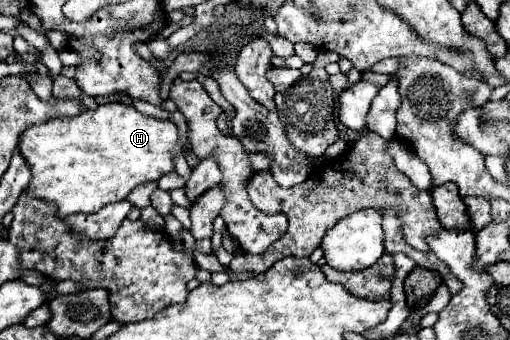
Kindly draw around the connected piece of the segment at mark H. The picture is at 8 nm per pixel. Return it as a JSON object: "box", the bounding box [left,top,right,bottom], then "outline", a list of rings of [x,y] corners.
{"box":[18,103,186,217],"outline":[[[106,103],[76,117],[50,119],[42,125],[32,125],[20,135],[18,147],[24,151],[24,159],[28,159],[28,165],[32,167],[32,183],[28,185],[30,193],[56,201],[60,217],[74,213],[96,213],[108,203],[126,199],[134,187],[148,181],[158,181],[162,175],[172,173],[174,157],[186,153],[186,147],[178,141],[178,127],[170,119],[162,121],[146,117],[134,107],[122,103]]]}

